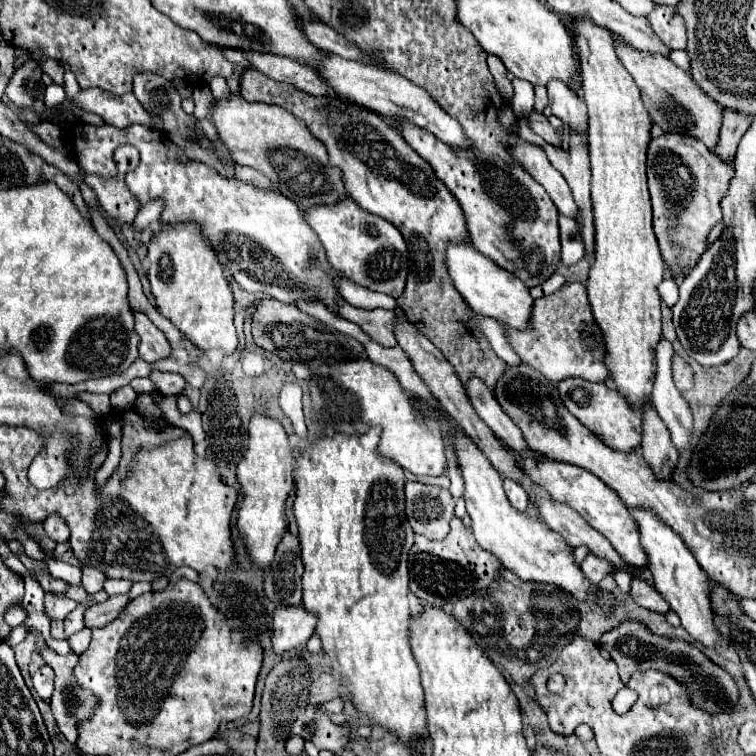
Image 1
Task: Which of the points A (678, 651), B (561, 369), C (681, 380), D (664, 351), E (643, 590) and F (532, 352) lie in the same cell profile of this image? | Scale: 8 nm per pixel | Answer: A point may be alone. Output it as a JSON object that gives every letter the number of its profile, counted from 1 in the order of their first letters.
{"A":1,"B":2,"C":3,"D":4,"E":5,"F":2}

